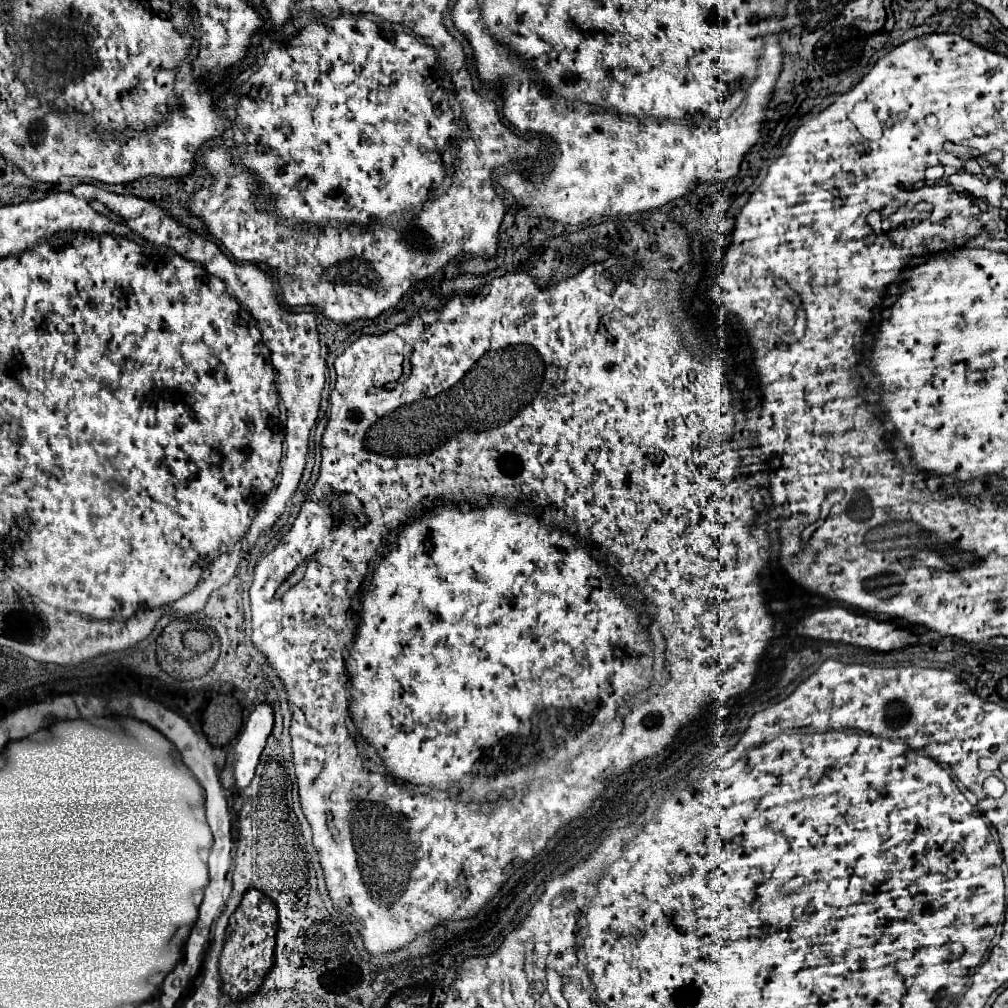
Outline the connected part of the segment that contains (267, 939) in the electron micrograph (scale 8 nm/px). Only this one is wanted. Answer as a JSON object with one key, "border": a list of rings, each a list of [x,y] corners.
{"border":[[[249,888],[237,906],[237,910],[229,918],[227,938],[223,946],[223,954],[219,960],[219,972],[223,982],[223,992],[231,998],[243,998],[253,994],[267,970],[273,966],[273,948],[275,948],[275,932],[277,932],[277,914],[275,902],[271,902],[263,892]]]}

